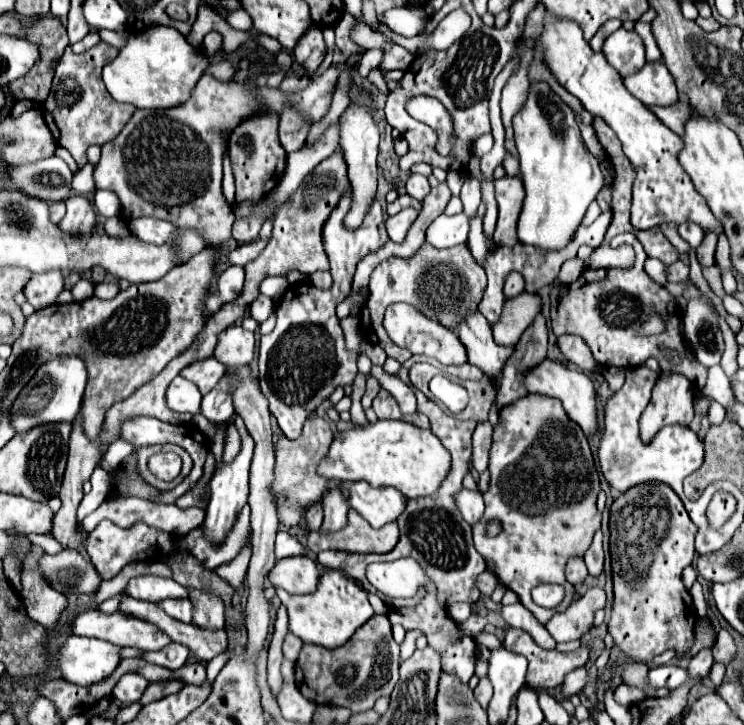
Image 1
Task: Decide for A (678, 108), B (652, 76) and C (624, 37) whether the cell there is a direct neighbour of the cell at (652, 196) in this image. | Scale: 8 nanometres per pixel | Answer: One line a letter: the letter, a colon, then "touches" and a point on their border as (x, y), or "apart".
A: touches (664, 124)
B: touches (633, 95)
C: touches (611, 64)

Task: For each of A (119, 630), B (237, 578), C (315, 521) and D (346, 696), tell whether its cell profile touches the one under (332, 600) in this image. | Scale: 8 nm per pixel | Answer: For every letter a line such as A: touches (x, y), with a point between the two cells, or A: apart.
A: apart
B: apart
C: apart
D: touches (343, 643)

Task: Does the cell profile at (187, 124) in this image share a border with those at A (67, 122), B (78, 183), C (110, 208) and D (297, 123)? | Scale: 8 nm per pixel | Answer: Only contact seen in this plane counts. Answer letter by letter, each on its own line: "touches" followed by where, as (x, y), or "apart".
A: touches (121, 129)
B: touches (93, 177)
C: touches (115, 194)
D: touches (297, 112)

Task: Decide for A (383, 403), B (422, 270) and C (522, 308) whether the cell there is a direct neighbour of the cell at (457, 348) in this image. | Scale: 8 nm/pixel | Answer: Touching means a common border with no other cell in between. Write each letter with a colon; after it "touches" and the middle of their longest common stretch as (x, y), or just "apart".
A: apart
B: touches (419, 312)
C: apart

